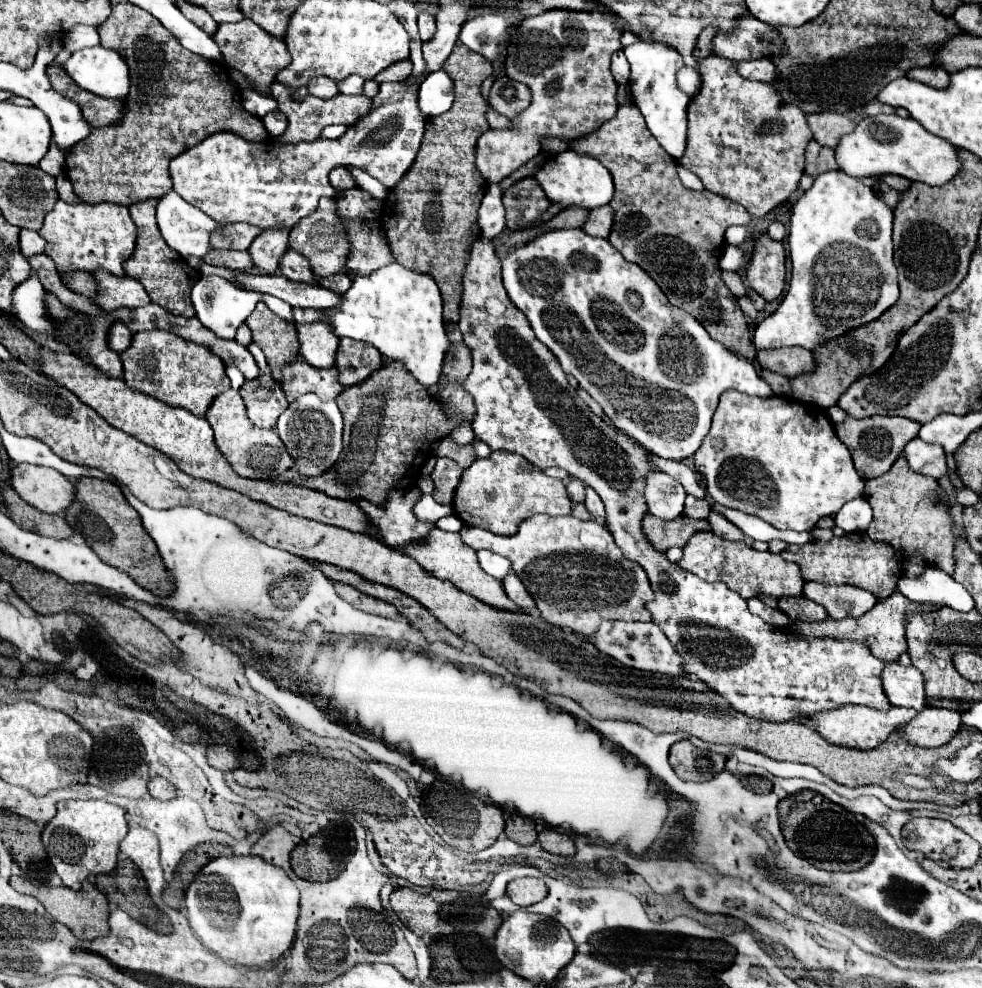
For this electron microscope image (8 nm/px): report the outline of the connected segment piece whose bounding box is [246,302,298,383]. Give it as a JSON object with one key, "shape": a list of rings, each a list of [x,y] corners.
{"shape":[[[259,302],[254,313],[246,319],[246,325],[252,331],[254,343],[264,351],[272,377],[280,383],[282,369],[298,355],[298,335],[294,323],[276,317],[263,302]]]}

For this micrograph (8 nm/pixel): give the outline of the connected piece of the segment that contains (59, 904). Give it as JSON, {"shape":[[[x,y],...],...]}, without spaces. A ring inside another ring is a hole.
{"shape":[[[12,875],[10,877],[10,885],[18,893],[36,897],[56,921],[60,921],[62,925],[66,925],[80,939],[96,939],[96,937],[102,937],[102,935],[108,933],[108,923],[106,923],[108,921],[108,901],[106,901],[106,897],[90,881],[84,881],[84,885],[82,885],[80,891],[72,891],[72,889],[64,887],[64,885],[60,885],[60,887],[32,885],[24,877]]]}

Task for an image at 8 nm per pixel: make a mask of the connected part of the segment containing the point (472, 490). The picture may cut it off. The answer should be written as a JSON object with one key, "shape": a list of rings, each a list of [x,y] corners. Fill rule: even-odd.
{"shape":[[[494,451],[490,457],[476,459],[464,469],[454,493],[454,511],[470,527],[480,527],[494,535],[514,535],[518,525],[536,513],[568,515],[572,501],[560,479],[544,475],[542,469],[530,465],[518,453]]]}

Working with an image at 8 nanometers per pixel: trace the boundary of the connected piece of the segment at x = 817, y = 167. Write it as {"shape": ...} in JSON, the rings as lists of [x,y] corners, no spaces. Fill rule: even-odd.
{"shape":[[[810,141],[806,147],[806,173],[816,177],[824,171],[832,171],[838,169],[836,159],[834,159],[834,151],[828,147],[820,147],[816,141]]]}

